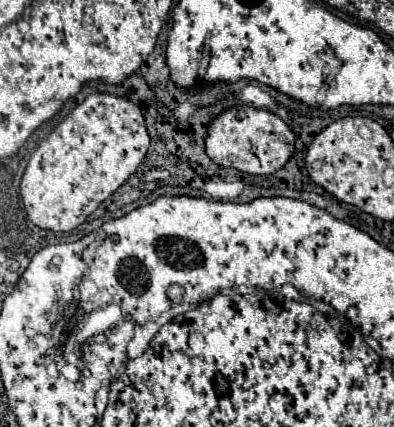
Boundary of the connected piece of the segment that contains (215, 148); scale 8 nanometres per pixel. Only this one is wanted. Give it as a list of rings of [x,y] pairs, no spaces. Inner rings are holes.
[[[236,106],[218,116],[208,128],[206,154],[216,164],[224,168],[236,168],[246,174],[254,176],[274,174],[288,162],[290,150],[294,150],[292,130],[268,110],[258,110],[252,106]]]

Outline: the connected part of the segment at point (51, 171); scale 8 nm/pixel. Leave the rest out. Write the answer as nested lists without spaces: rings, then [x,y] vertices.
[[[90,94],[32,152],[20,182],[28,218],[44,230],[74,230],[136,172],[148,144],[144,116],[136,104],[112,94]]]

